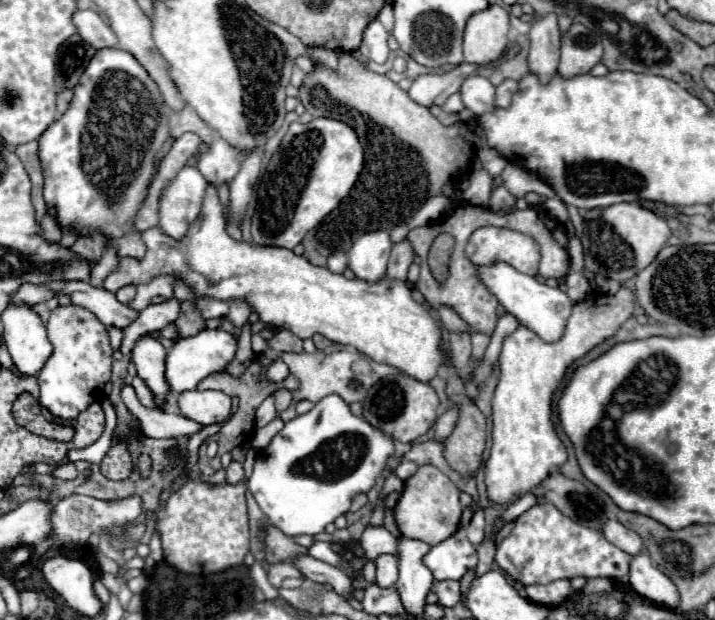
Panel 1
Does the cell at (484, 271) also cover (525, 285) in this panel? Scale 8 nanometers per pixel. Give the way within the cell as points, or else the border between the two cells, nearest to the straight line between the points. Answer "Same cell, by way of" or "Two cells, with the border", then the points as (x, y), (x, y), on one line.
Same cell, by way of (506, 277)

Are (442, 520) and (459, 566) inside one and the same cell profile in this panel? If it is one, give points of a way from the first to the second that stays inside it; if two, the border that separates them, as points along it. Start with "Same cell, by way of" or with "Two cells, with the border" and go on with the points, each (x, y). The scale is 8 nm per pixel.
Two cells, with the border (432, 547), (434, 545), (439, 544), (439, 542), (446, 540), (447, 538), (449, 538), (449, 536), (452, 536), (461, 526)

